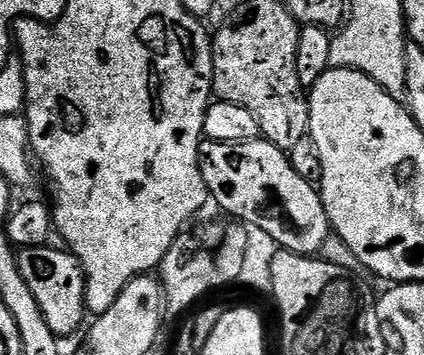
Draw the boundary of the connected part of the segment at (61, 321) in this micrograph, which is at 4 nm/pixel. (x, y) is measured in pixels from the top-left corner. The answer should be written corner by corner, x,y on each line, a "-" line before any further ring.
52,246
23,248
19,252
20,272
26,277
26,285
30,285
30,293
34,293
34,301
38,301
38,309
42,309
42,317
46,317
46,325
50,325
57,337
65,337
74,334
84,323
86,277
76,255

